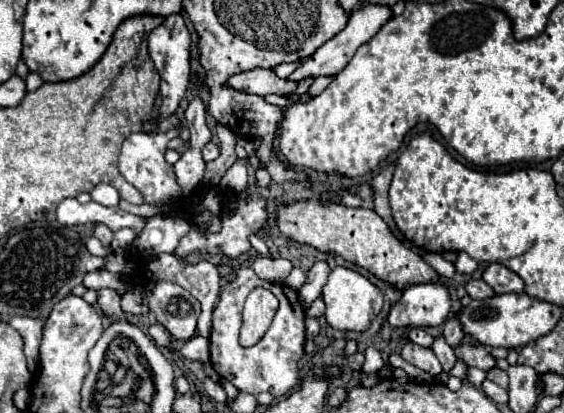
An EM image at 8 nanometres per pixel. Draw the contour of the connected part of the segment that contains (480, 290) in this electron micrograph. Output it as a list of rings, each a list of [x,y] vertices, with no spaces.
[[[471,280],[465,288],[467,288],[467,294],[469,294],[471,298],[477,298],[477,300],[493,298],[493,296],[495,296],[495,292],[491,290],[491,286],[485,284],[483,280]]]

